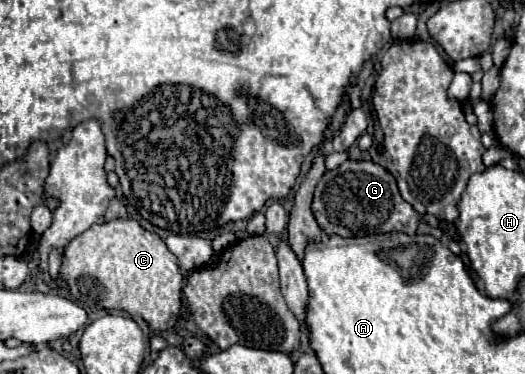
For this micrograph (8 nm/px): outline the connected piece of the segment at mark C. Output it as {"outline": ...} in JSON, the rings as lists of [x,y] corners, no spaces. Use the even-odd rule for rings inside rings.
{"outline":[[[113,219],[109,223],[93,225],[85,233],[77,235],[63,251],[61,277],[67,281],[71,295],[81,301],[81,305],[91,309],[101,307],[127,311],[131,317],[143,317],[153,331],[171,329],[171,319],[175,319],[181,309],[183,275],[179,273],[177,257],[167,249],[165,241],[157,233],[143,229],[135,219]]]}

